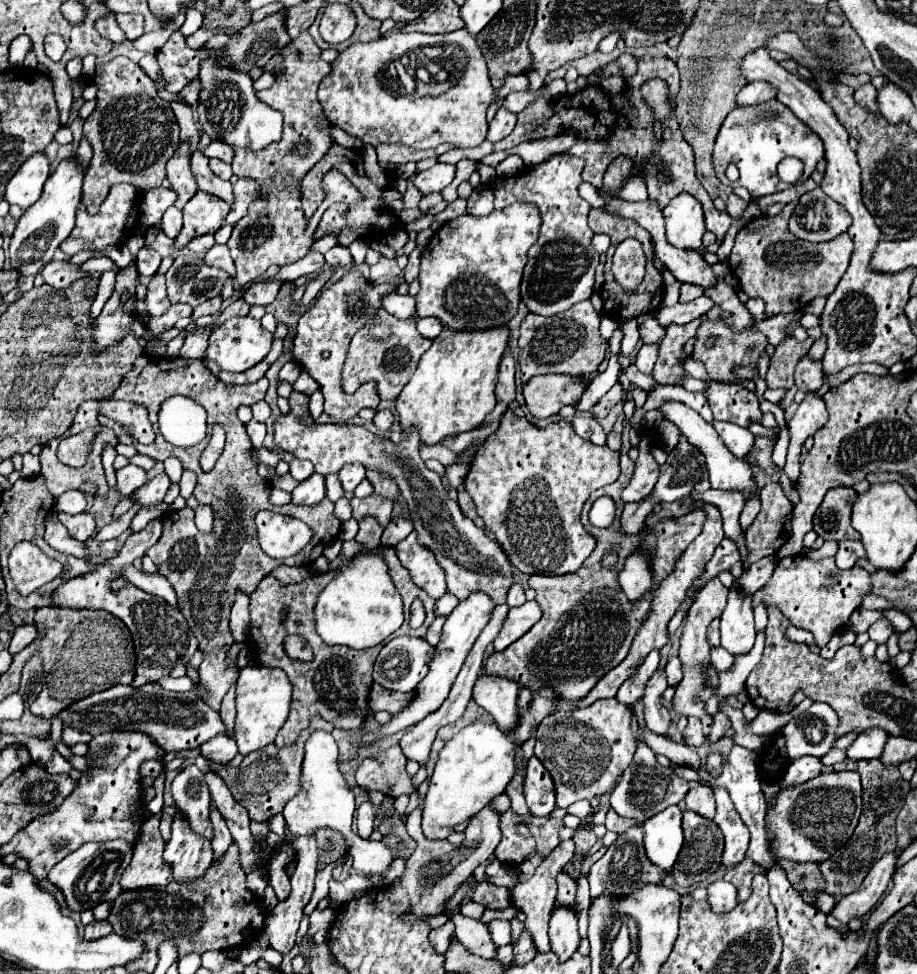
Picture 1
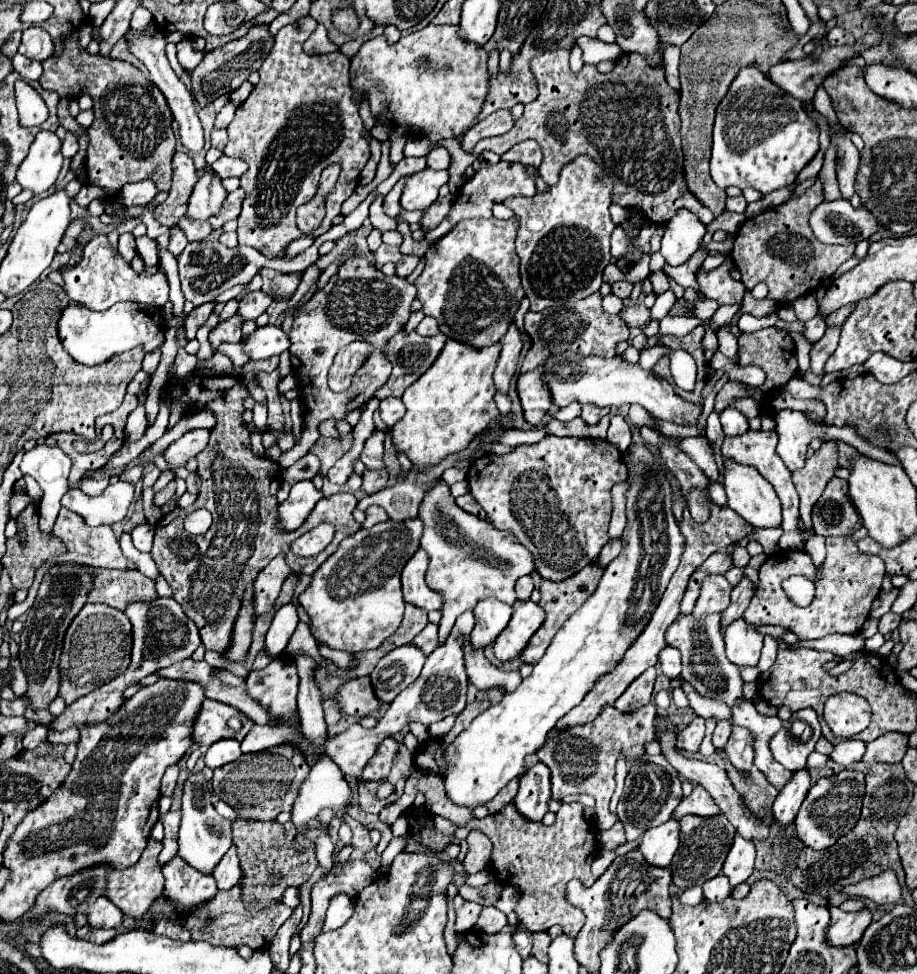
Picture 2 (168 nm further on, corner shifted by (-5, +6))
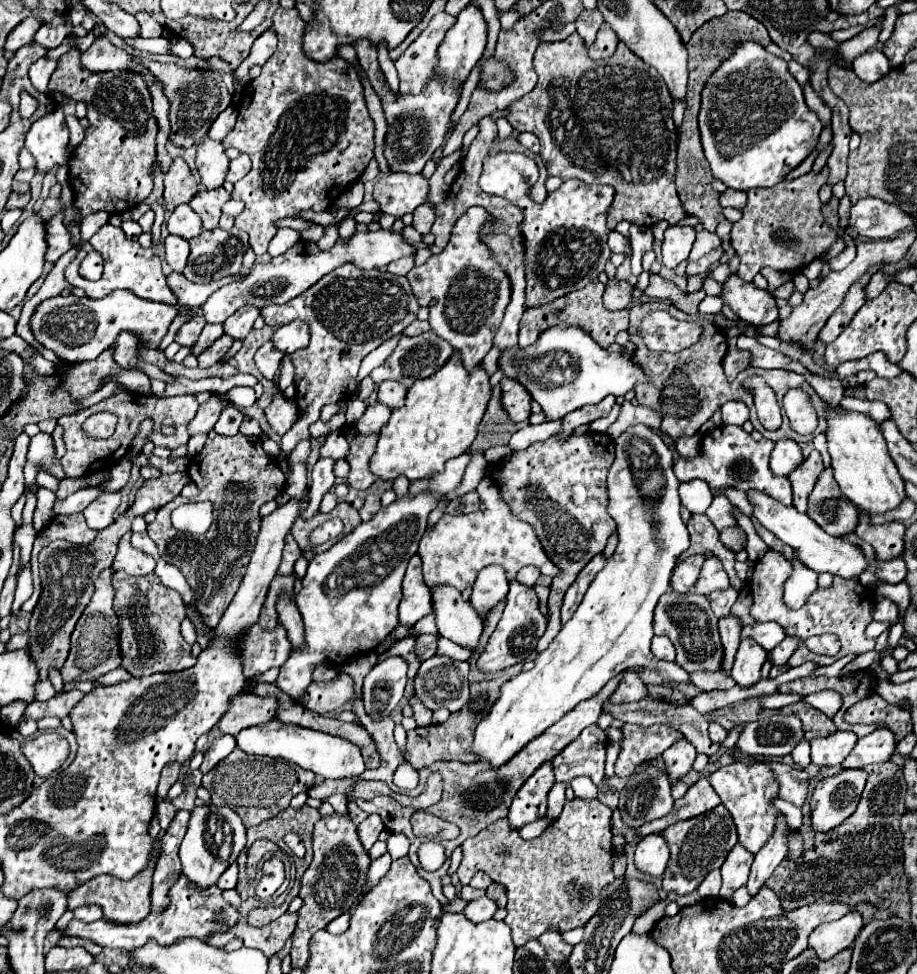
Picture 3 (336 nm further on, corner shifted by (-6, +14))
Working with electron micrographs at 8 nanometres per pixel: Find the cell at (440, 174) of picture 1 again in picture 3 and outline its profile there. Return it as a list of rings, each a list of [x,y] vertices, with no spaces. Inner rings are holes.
[[[390,173],[380,175],[374,183],[374,201],[382,213],[388,213],[400,219],[406,213],[426,203],[428,197],[428,179],[422,175],[408,173]]]

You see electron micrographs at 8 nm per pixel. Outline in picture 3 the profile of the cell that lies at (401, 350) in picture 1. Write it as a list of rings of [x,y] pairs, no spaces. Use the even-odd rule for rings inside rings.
[[[428,331],[428,333],[422,333],[422,335],[416,335],[416,337],[402,337],[396,345],[396,349],[392,351],[392,355],[386,359],[386,363],[378,369],[374,369],[370,373],[370,377],[376,381],[376,383],[382,383],[386,379],[394,379],[394,381],[400,381],[404,383],[406,387],[410,387],[414,381],[418,379],[426,379],[430,377],[432,373],[436,373],[442,365],[446,365],[448,357],[452,357],[454,349],[448,345],[448,341],[440,339],[436,333]]]

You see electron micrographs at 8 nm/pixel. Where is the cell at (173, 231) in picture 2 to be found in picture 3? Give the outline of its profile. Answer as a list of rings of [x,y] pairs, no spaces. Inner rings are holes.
[[[168,235],[164,245],[166,245],[166,263],[176,273],[182,273],[182,269],[186,265],[186,259],[188,259],[188,253],[190,253],[188,241],[182,239],[182,237],[176,237],[176,235]]]

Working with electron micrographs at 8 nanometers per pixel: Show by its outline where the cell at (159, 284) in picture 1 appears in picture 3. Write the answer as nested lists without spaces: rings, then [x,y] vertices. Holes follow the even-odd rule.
[[[110,223],[100,227],[100,231],[90,239],[90,245],[94,247],[96,253],[102,255],[102,259],[104,259],[104,273],[102,273],[102,277],[98,281],[82,279],[78,275],[78,267],[80,267],[80,261],[86,257],[86,251],[80,251],[72,259],[72,263],[66,267],[66,281],[72,287],[84,289],[90,299],[102,299],[102,297],[106,297],[108,293],[112,293],[116,289],[128,289],[134,295],[138,295],[142,299],[148,299],[148,301],[158,301],[158,303],[166,303],[166,305],[174,305],[176,303],[174,293],[166,285],[166,275],[162,273],[160,257],[154,253],[156,251],[154,247],[144,249],[138,241],[128,239],[120,227],[114,227]]]

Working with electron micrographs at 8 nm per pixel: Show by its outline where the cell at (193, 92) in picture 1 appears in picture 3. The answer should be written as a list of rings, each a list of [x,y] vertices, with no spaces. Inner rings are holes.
[[[134,57],[136,65],[146,67],[160,83],[162,91],[170,101],[170,141],[176,147],[192,147],[200,143],[212,125],[212,121],[218,117],[220,111],[224,111],[232,101],[230,95],[226,95],[226,87],[222,83],[222,77],[214,71],[204,71],[204,69],[186,69],[178,67],[174,63],[156,63],[156,61],[146,61],[140,57]]]

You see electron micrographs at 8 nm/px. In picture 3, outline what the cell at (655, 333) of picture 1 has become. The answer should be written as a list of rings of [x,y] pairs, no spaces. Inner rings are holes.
[[[608,279],[606,291],[604,291],[604,307],[610,311],[622,311],[628,309],[632,303],[632,287],[626,281]]]

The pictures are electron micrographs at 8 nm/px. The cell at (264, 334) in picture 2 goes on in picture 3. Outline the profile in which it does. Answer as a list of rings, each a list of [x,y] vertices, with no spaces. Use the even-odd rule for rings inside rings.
[[[290,321],[282,327],[276,327],[272,335],[272,343],[282,353],[294,353],[298,349],[308,347],[310,343],[310,329],[304,321]]]

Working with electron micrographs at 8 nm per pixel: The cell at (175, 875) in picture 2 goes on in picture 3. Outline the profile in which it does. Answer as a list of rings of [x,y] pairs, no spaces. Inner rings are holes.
[[[182,875],[174,883],[174,887],[170,891],[170,899],[172,899],[172,903],[166,911],[162,911],[158,915],[150,913],[144,921],[140,921],[136,925],[116,925],[116,923],[110,923],[104,919],[94,921],[94,923],[82,923],[78,919],[72,919],[62,933],[70,935],[70,937],[90,939],[106,949],[132,951],[132,949],[138,949],[140,945],[146,945],[150,939],[156,939],[158,945],[172,945],[184,937],[196,937],[196,939],[206,941],[210,935],[222,933],[224,929],[232,929],[238,923],[238,911],[228,901],[224,901],[222,891],[216,885],[206,891],[200,891],[200,889],[196,889],[196,885],[192,885]]]

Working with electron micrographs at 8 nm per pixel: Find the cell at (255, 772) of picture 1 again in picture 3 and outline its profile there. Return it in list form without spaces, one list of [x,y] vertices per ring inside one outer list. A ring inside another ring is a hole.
[[[234,749],[224,761],[220,761],[210,773],[202,777],[202,787],[210,791],[210,803],[218,807],[230,807],[246,827],[260,825],[262,821],[278,815],[290,805],[290,799],[314,785],[314,773],[300,769],[298,765],[248,757],[244,751]],[[250,761],[250,763],[248,763]]]

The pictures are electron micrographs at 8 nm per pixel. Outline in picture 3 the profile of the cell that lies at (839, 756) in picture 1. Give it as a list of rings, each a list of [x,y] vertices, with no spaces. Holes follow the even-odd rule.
[[[802,739],[794,749],[792,749],[792,759],[796,763],[796,767],[806,769],[810,765],[810,743],[806,739]]]

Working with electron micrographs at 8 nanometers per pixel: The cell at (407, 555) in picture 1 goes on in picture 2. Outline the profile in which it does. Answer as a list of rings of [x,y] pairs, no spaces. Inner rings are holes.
[[[421,547],[407,561],[407,565],[401,573],[401,583],[403,583],[403,597],[407,603],[433,611],[433,609],[441,609],[443,599],[441,599],[441,593],[435,593],[433,589],[427,589],[427,585],[425,585],[427,565],[429,565],[429,557],[427,557],[427,553],[423,553],[423,547]]]

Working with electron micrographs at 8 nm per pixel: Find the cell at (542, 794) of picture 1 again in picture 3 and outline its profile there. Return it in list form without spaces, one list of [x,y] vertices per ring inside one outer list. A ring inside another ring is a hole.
[[[544,763],[522,785],[520,793],[516,793],[516,797],[510,805],[510,813],[508,813],[510,829],[520,829],[522,825],[542,819],[546,815],[546,795],[552,789],[552,785],[554,785],[552,765]]]

